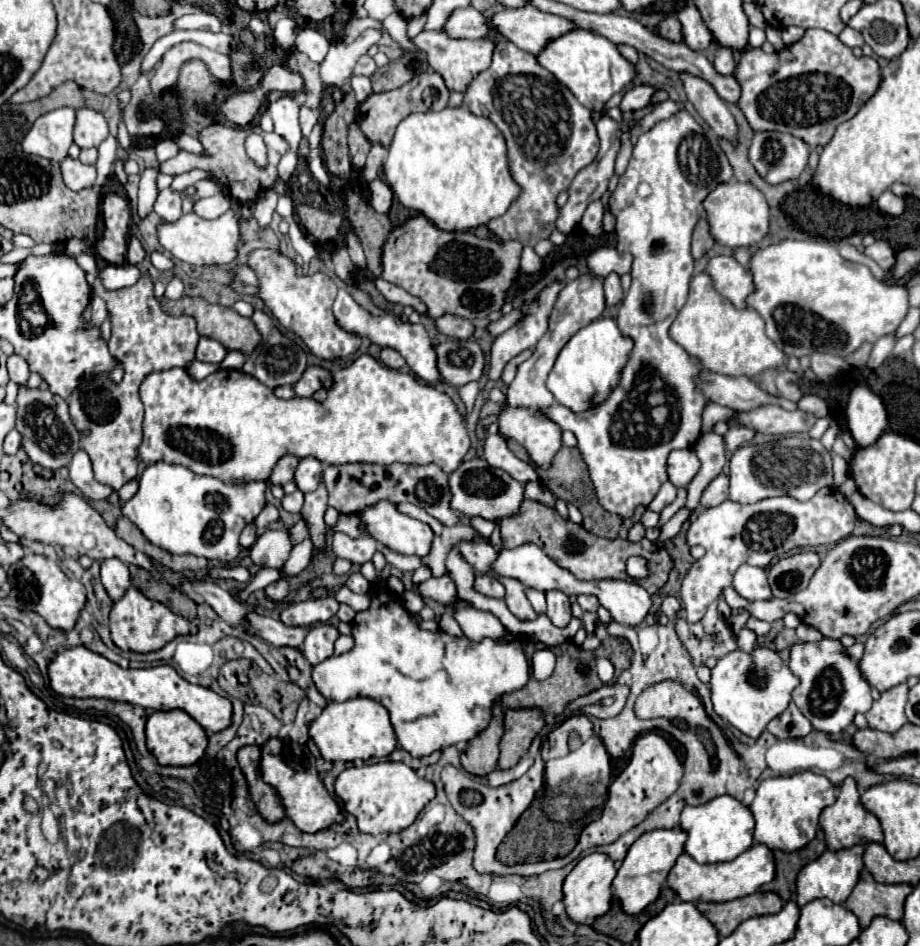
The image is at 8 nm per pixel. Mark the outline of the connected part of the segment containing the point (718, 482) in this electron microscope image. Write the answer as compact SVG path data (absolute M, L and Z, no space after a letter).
M720 473L720 475L706 487L700 505L702 505L704 509L710 509L710 507L720 505L720 503L726 501L726 499L728 499L728 475Z

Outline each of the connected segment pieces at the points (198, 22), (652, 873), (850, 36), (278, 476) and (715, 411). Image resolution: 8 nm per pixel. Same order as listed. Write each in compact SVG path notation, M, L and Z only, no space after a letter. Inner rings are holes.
M194 13L194 15L184 15L176 21L176 27L180 29L202 29L202 31L212 31L212 33L220 33L222 31L222 23L216 15L210 13Z
M676 827L676 829L656 829L650 833L644 833L630 845L622 861L622 867L618 869L612 881L614 893L618 895L624 913L638 915L642 909L646 909L650 903L656 901L660 887L666 881L672 865L684 853L684 843L686 843L686 833Z
M846 27L846 29L840 33L840 39L842 39L848 47L862 47L862 45L864 45L862 35L860 35L856 29L850 29L850 27Z
M284 455L284 457L280 457L280 461L274 465L274 469L272 469L272 473L270 473L270 477L268 477L268 485L286 485L288 481L292 481L292 477L294 477L294 469L296 469L296 465L298 465L298 457L294 457L294 455Z
M708 403L708 405L704 407L704 413L702 413L702 433L712 431L712 425L714 425L716 421L724 421L724 419L728 419L728 417L732 417L732 415L734 415L732 409L722 407L722 405L718 405L718 403Z

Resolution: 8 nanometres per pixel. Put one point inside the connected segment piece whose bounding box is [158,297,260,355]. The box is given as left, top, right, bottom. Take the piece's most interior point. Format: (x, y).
(225, 325)

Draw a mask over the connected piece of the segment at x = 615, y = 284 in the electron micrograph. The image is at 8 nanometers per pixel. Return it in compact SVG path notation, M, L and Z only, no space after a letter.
M610 273L604 279L604 293L606 293L606 305L616 305L622 301L622 287L620 287L620 277L616 273Z

